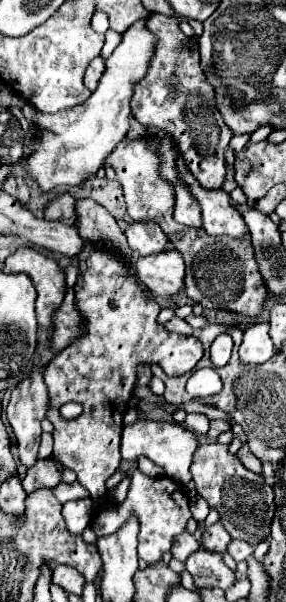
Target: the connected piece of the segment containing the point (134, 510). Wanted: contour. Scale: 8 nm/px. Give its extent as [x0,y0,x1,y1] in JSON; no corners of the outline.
[89,471,191,565]

